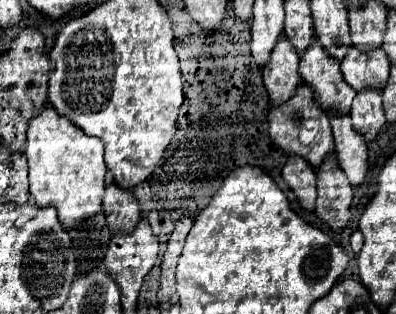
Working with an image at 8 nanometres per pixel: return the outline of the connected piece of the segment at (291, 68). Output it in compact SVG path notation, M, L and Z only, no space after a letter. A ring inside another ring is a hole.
M280 36L274 54L270 54L270 64L262 68L262 76L270 102L282 104L294 94L294 88L302 78L298 74L298 52L294 52L294 46L286 40L286 36Z

